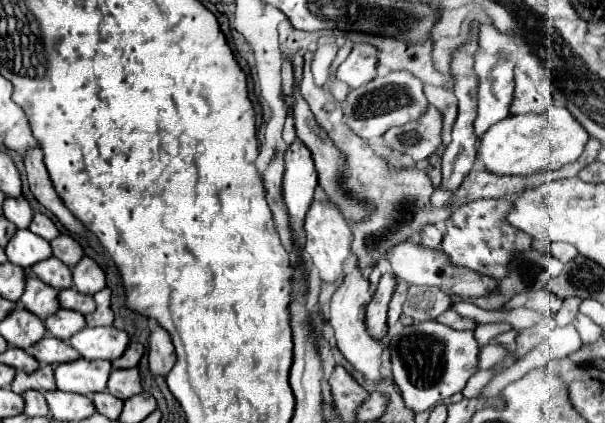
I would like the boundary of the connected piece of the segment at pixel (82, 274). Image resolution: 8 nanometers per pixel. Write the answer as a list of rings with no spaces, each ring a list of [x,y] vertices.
[[[85,256],[73,268],[73,282],[75,282],[75,290],[93,296],[93,294],[97,294],[99,290],[105,288],[105,272],[97,266],[95,260]]]

